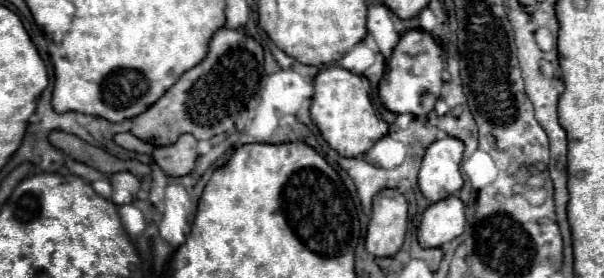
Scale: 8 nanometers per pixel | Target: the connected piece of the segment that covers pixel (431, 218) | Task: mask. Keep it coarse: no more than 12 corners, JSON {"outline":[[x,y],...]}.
{"outline":[[452,195],[424,211],[420,247],[462,235],[464,203]]}

